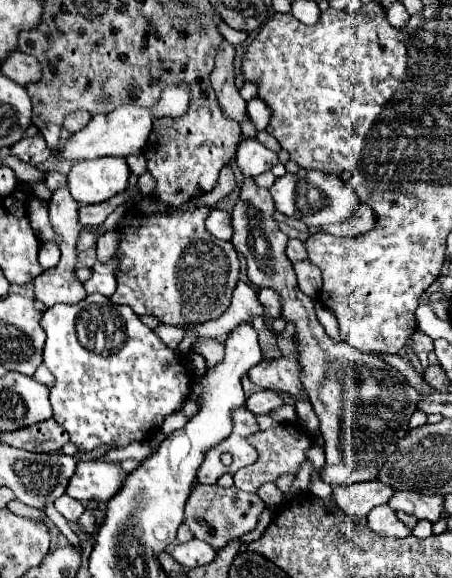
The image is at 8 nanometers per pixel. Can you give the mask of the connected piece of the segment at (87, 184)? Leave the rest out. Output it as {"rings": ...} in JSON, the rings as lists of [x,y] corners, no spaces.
{"rings":[[[103,157],[77,161],[67,175],[69,191],[79,205],[111,199],[127,187],[129,167],[125,157]]]}

